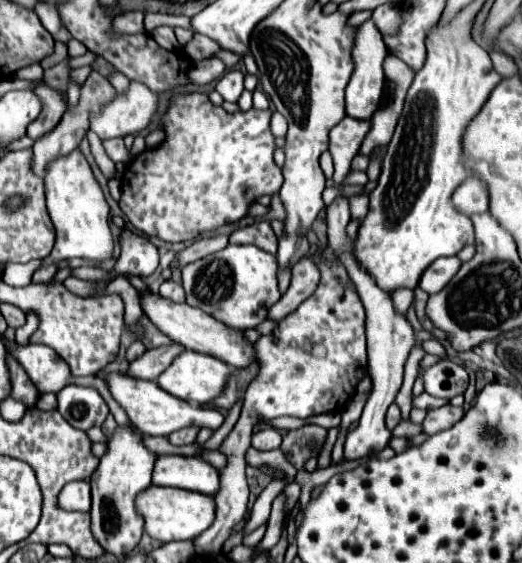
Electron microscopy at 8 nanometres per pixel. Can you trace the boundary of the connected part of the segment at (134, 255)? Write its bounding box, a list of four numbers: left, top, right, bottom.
[114,228,158,276]

